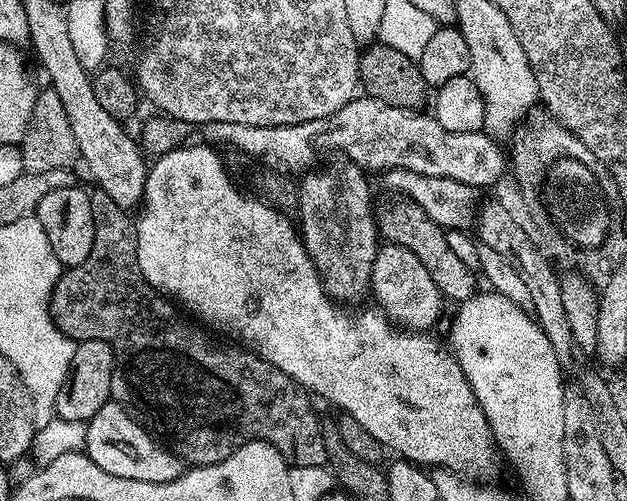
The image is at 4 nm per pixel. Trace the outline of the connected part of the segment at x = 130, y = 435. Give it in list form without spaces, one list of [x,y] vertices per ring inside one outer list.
[[[112,399],[86,422],[87,444],[85,452],[101,471],[117,475],[121,479],[137,479],[145,483],[169,483],[185,471],[184,462],[171,452],[162,440],[156,439],[138,420],[134,421],[125,410]]]

